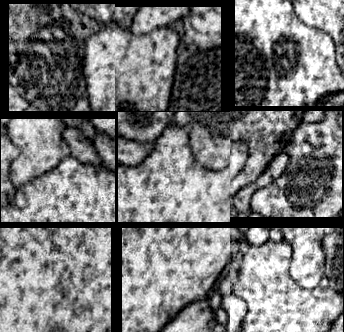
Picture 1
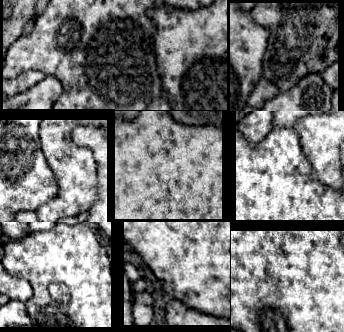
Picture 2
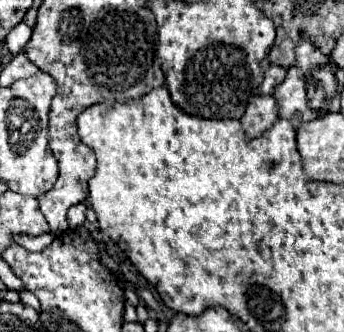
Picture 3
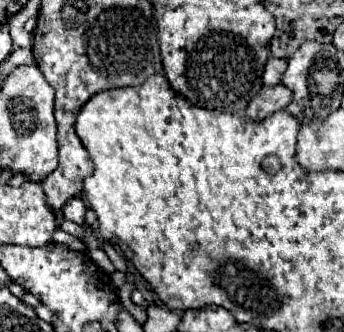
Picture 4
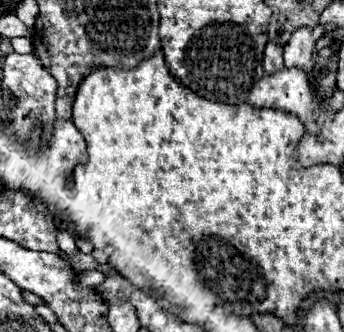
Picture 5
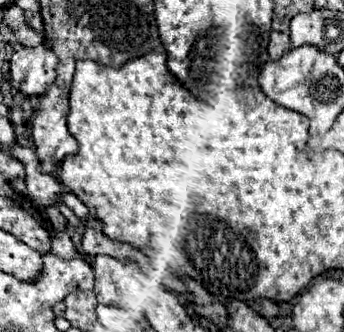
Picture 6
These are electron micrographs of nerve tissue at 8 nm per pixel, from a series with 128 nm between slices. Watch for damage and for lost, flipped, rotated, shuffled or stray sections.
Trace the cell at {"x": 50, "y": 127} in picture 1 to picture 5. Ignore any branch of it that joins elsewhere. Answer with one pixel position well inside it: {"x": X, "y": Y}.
{"x": 343, "y": 141}

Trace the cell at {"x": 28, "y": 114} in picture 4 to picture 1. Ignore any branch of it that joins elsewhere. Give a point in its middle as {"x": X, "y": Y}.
{"x": 319, "y": 180}

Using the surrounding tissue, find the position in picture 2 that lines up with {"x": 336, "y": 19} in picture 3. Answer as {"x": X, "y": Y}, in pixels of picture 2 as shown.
{"x": 329, "y": 21}

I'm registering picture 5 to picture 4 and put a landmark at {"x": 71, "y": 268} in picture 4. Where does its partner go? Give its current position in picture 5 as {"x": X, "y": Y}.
{"x": 74, "y": 273}

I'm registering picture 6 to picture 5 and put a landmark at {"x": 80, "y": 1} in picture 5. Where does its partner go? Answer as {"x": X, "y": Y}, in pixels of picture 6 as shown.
{"x": 79, "y": 10}

